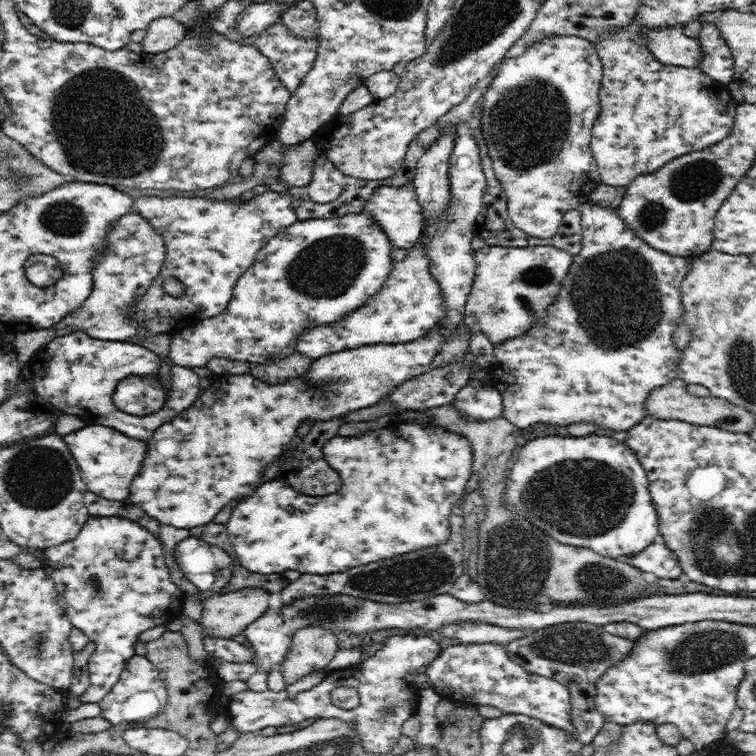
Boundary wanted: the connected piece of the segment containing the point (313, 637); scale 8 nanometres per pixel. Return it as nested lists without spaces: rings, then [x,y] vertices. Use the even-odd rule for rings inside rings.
[[[308,625],[299,628],[293,636],[290,651],[286,659],[279,666],[284,675],[285,684],[292,684],[300,680],[303,676],[310,674],[314,671],[328,671],[326,666],[332,664],[333,658],[339,651],[336,634],[332,633],[330,629],[316,625]]]

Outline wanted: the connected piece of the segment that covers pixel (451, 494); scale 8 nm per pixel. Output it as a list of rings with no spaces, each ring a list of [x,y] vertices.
[[[403,415],[396,416],[395,420],[390,421],[384,428],[368,429],[356,436],[340,436],[332,438],[324,446],[324,458],[329,463],[330,468],[335,474],[341,476],[341,486],[338,492],[330,495],[308,496],[299,493],[292,485],[284,479],[272,479],[263,482],[249,497],[240,501],[232,510],[231,516],[225,525],[226,536],[232,541],[232,546],[236,551],[238,562],[250,572],[262,574],[272,574],[272,572],[282,572],[295,570],[301,574],[328,574],[333,572],[344,572],[346,568],[376,562],[392,558],[396,555],[403,555],[407,552],[420,550],[429,546],[444,544],[448,537],[449,520],[452,508],[460,502],[464,502],[463,492],[466,482],[470,478],[473,465],[473,454],[470,442],[456,432],[449,432],[444,427],[436,425],[420,425],[416,421],[408,421]]]

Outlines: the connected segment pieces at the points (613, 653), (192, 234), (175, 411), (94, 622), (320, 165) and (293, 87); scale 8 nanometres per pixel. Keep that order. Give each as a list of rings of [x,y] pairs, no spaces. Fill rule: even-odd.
[[[566,622],[543,629],[531,629],[507,645],[508,656],[523,666],[525,671],[550,677],[568,687],[575,738],[582,744],[590,744],[604,722],[603,714],[595,707],[596,681],[608,668],[632,652],[635,641],[610,634],[604,626]]]
[[[260,188],[259,194],[255,196],[250,202],[240,203],[235,202],[234,199],[210,199],[210,197],[164,197],[164,196],[142,196],[142,194],[135,194],[133,199],[133,211],[137,212],[148,224],[162,235],[165,242],[165,257],[162,268],[160,269],[159,275],[152,281],[152,284],[146,289],[146,292],[137,300],[135,309],[133,310],[133,319],[137,320],[143,328],[145,328],[149,334],[167,334],[175,335],[181,330],[184,330],[190,325],[195,325],[204,319],[212,318],[217,314],[220,314],[229,304],[232,298],[233,288],[235,287],[236,281],[240,278],[240,275],[254,264],[256,260],[257,252],[273,237],[276,236],[280,231],[288,228],[291,224],[297,221],[296,213],[294,212],[296,200],[292,198],[289,192],[276,192],[265,188]],[[168,277],[176,277],[182,283],[182,290],[180,296],[169,296],[164,290],[163,282]]]
[[[78,330],[67,335],[58,336],[48,342],[48,344],[42,345],[30,359],[29,367],[31,369],[34,390],[42,398],[46,398],[46,401],[56,407],[56,409],[59,409],[60,412],[68,412],[68,414],[77,413],[80,418],[86,420],[87,424],[88,420],[90,420],[88,416],[94,414],[92,420],[98,420],[98,424],[115,428],[132,439],[146,442],[157,432],[157,428],[160,428],[165,422],[173,420],[176,416],[180,415],[180,412],[192,406],[199,399],[201,391],[199,382],[201,378],[191,368],[180,367],[174,364],[170,366],[172,380],[170,380],[170,386],[166,388],[166,404],[164,408],[160,408],[158,412],[154,412],[150,416],[134,416],[116,409],[116,406],[113,404],[113,397],[118,384],[128,376],[140,378],[159,377],[160,363],[161,358],[157,354],[139,344],[132,344],[127,340],[96,340],[96,338],[92,338],[87,332]]]
[[[90,515],[86,524],[82,526],[78,536],[74,538],[74,540],[68,540],[68,542],[63,542],[62,544],[43,549],[42,558],[43,569],[53,578],[58,592],[64,595],[66,614],[71,620],[73,627],[81,630],[89,640],[95,644],[94,652],[92,653],[92,656],[90,656],[90,660],[88,660],[90,686],[80,695],[80,703],[99,703],[100,700],[107,695],[107,692],[110,692],[110,689],[118,682],[123,668],[126,667],[127,661],[131,660],[132,656],[135,656],[134,644],[139,641],[138,636],[150,628],[165,625],[183,614],[183,602],[185,601],[184,593],[171,579],[171,574],[162,550],[162,543],[158,537],[142,527],[138,522],[134,522],[128,518]]]
[[[320,154],[314,163],[314,174],[307,184],[309,198],[317,203],[336,200],[347,185],[348,176],[336,169],[334,163]]]
[[[280,18],[260,32],[255,46],[272,63],[281,83],[294,94],[316,60],[318,39],[295,36]]]

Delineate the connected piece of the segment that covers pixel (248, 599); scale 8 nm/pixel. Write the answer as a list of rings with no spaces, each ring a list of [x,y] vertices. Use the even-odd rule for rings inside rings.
[[[241,588],[237,591],[210,594],[201,600],[202,632],[210,637],[231,638],[258,620],[267,610],[270,592],[264,588]]]

